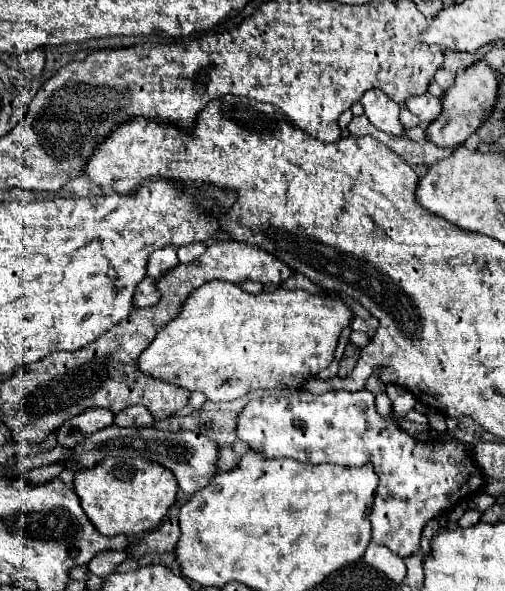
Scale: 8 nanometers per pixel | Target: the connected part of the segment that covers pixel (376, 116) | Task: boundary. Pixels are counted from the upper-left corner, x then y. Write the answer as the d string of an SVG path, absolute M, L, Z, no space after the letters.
M368 90L360 102L364 106L364 114L378 130L392 136L404 134L400 124L400 104L392 102L382 90Z

